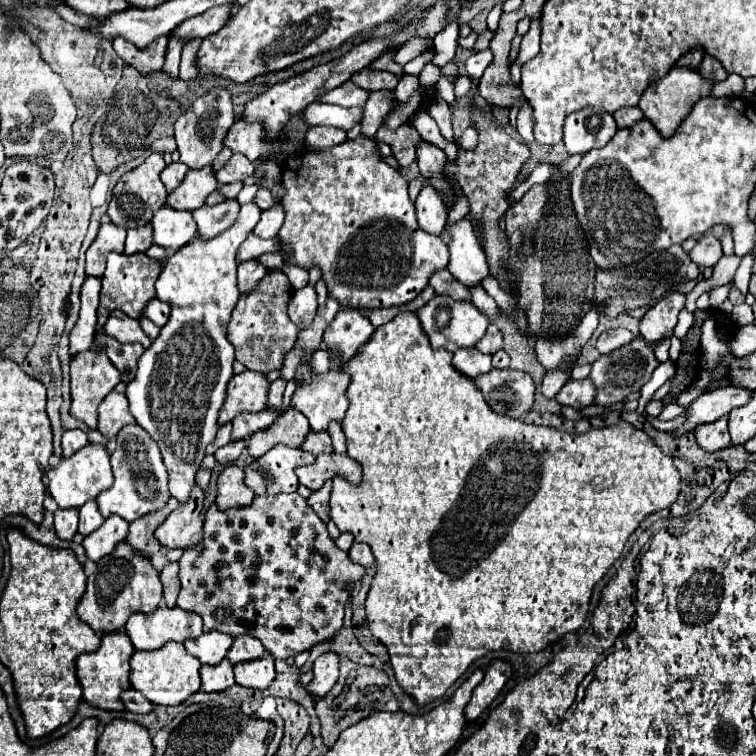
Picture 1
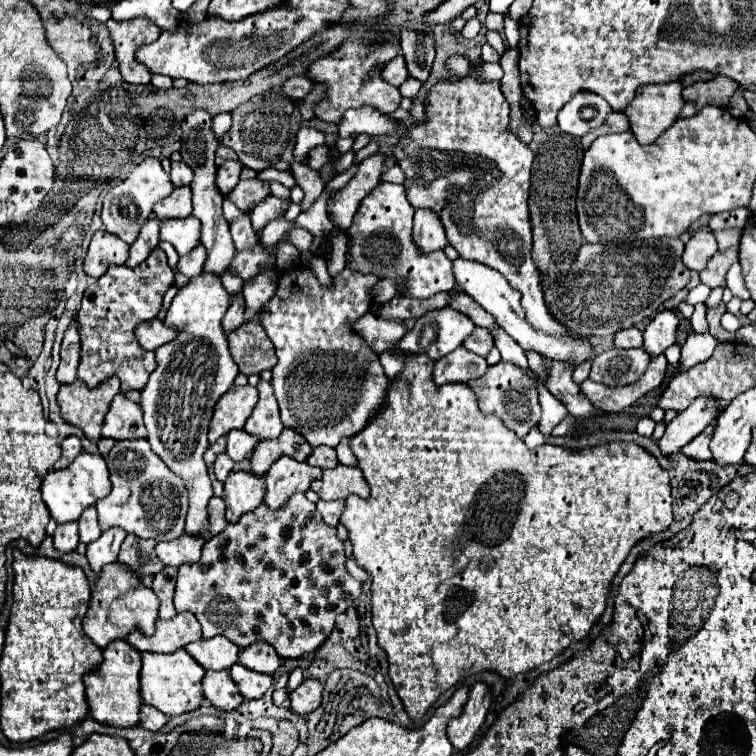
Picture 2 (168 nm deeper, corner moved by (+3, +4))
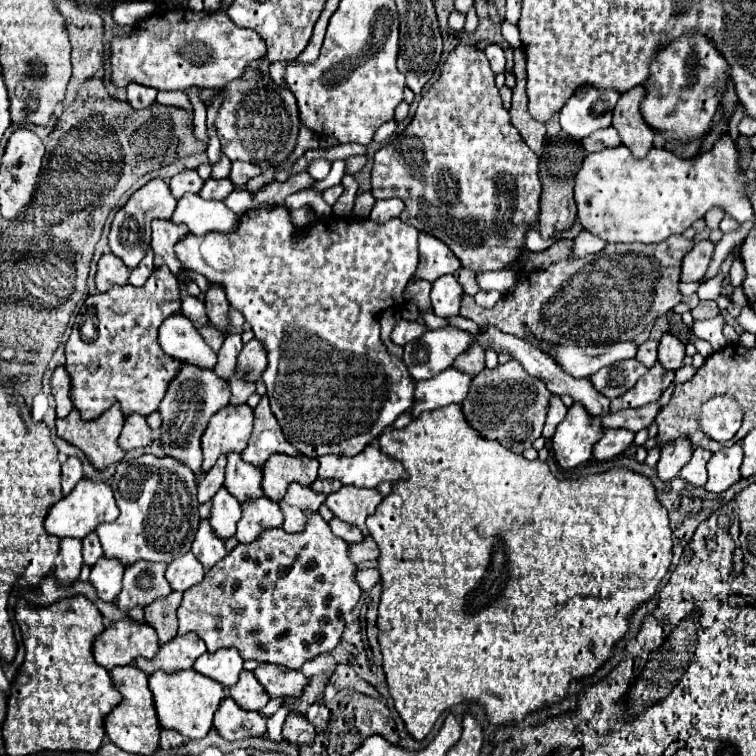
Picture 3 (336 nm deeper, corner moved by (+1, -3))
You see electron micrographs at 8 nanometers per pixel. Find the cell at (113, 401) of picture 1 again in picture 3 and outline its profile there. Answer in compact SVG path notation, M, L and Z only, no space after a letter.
M128 414L118 438L122 450L132 450L152 444L152 428L146 424L146 418L140 414Z

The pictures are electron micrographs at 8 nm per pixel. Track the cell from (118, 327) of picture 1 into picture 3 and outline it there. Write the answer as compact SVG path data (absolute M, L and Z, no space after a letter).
M174 312L162 322L158 332L158 344L168 356L188 360L200 368L214 368L216 364L216 354L210 350L210 346L202 340L198 330L182 312Z

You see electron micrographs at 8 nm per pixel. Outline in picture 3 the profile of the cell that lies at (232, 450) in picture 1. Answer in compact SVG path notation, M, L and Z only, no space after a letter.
M222 486L216 496L212 498L214 506L212 506L212 528L216 532L216 536L230 538L236 532L236 522L240 520L240 502L228 492L226 486Z

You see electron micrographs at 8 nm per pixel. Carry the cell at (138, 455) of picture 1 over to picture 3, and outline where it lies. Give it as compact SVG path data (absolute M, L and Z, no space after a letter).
M142 454L130 462L118 462L114 476L108 480L114 500L120 508L120 516L114 522L98 524L96 532L100 536L104 556L118 558L126 566L136 560L150 560L150 562L172 562L176 556L182 556L190 550L192 544L192 530L196 536L196 528L200 522L198 516L198 500L196 500L196 478L192 476L190 468L184 464L176 464L172 458L158 458L152 454Z

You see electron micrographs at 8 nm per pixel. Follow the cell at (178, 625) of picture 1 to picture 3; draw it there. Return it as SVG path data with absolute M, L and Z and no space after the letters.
M188 632L184 636L176 636L168 644L162 644L152 660L140 656L136 658L134 664L146 674L152 674L154 670L174 672L174 670L192 668L194 660L204 652L206 652L206 646L200 640L200 636L196 636L196 632Z

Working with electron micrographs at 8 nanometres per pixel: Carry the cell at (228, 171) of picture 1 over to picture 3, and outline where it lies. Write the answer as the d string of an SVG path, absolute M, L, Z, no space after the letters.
M208 178L200 190L200 196L204 200L224 200L228 194L232 194L234 190L234 184L224 178L224 180L214 180L214 178Z

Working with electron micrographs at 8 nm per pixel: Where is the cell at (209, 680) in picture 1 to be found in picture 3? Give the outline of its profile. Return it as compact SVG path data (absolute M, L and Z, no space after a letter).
M230 696L220 702L214 716L214 728L226 740L244 740L250 736L260 736L266 732L266 722L260 712L248 712L240 708Z

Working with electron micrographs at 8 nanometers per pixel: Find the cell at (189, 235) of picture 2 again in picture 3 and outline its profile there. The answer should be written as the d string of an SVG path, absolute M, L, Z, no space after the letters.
M280 206L280 208L266 208L264 212L252 212L248 210L242 218L240 218L240 228L236 232L228 232L228 234L220 234L216 248L214 250L206 250L208 236L196 236L196 234L188 234L184 236L176 246L176 258L184 264L184 268L194 270L198 274L204 274L210 282L218 282L226 288L228 292L228 300L230 306L236 308L246 322L252 324L252 332L254 336L264 344L264 348L268 350L268 368L262 376L266 388L268 388L268 398L270 398L270 406L272 412L286 436L286 440L304 456L312 456L312 458L320 458L326 454L336 454L336 456L356 456L360 454L384 428L388 428L404 410L408 410L414 404L414 382L408 376L408 370L404 368L404 362L400 358L394 358L386 352L382 340L380 340L380 324L378 324L378 316L382 310L386 308L400 308L404 304L404 288L408 284L408 280L412 278L416 264L418 264L418 232L416 228L404 224L402 220L390 220L388 224L376 226L372 220L358 220L358 218L340 218L340 216L330 216L330 226L326 220L316 222L314 226L310 226L308 230L296 230L294 224L290 222L290 212Z

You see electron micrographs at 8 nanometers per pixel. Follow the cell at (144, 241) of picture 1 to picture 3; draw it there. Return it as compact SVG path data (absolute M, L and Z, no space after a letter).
M146 252L146 256L142 258L142 262L138 264L136 270L130 272L130 284L134 286L142 286L146 282L146 278L150 276L150 272L154 270L154 264L152 264L152 252Z

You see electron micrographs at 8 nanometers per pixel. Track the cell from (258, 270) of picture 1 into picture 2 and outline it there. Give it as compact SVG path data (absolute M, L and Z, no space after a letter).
M234 295L230 299L232 299L232 305L230 305L228 313L222 319L222 329L224 329L226 335L242 325L242 321L244 321L244 309L246 309L242 295Z

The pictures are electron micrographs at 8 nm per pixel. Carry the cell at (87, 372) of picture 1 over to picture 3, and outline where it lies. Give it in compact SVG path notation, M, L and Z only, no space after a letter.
M114 404L112 408L108 408L108 410L106 410L102 416L98 416L96 420L84 420L84 418L80 416L80 412L74 408L66 418L58 418L58 420L56 420L56 430L58 430L58 436L60 436L60 438L64 438L66 442L78 446L96 468L104 470L106 466L120 462L122 456L124 456L124 452L122 452L122 450L118 448L118 444L116 444L116 438L120 436L122 424L124 424L124 414L122 414L120 406Z

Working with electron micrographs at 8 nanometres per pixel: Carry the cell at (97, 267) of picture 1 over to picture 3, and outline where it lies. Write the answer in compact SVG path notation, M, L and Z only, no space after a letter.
M112 252L102 254L98 260L98 272L96 272L96 288L98 292L106 292L112 288L112 284L126 284L130 276L130 268L126 268L124 262L118 260Z

